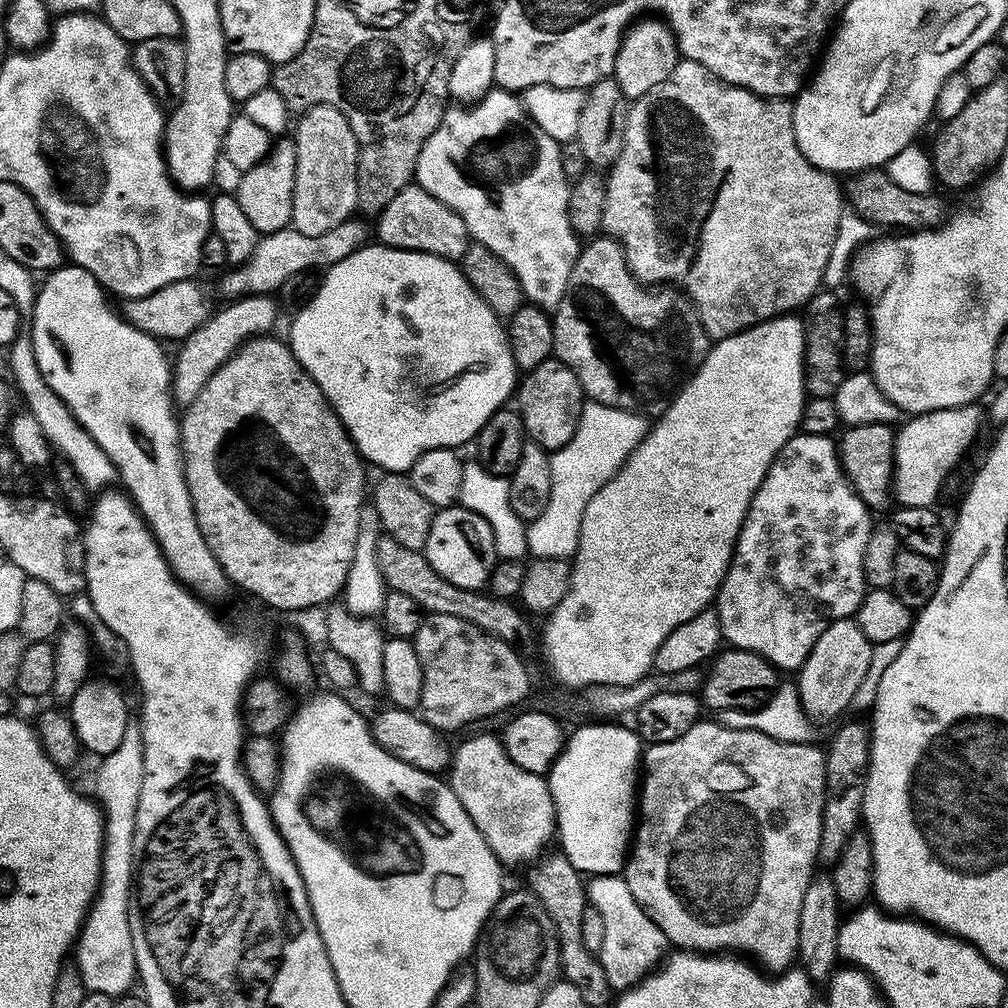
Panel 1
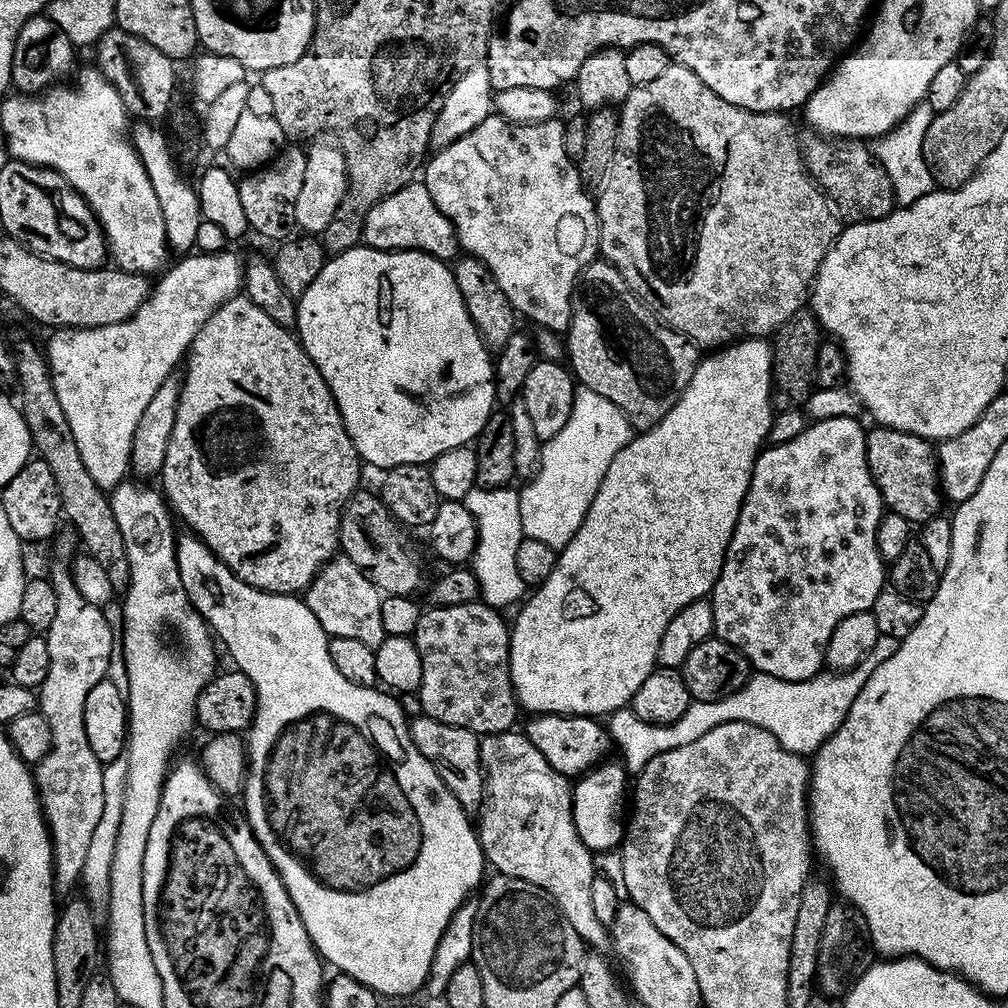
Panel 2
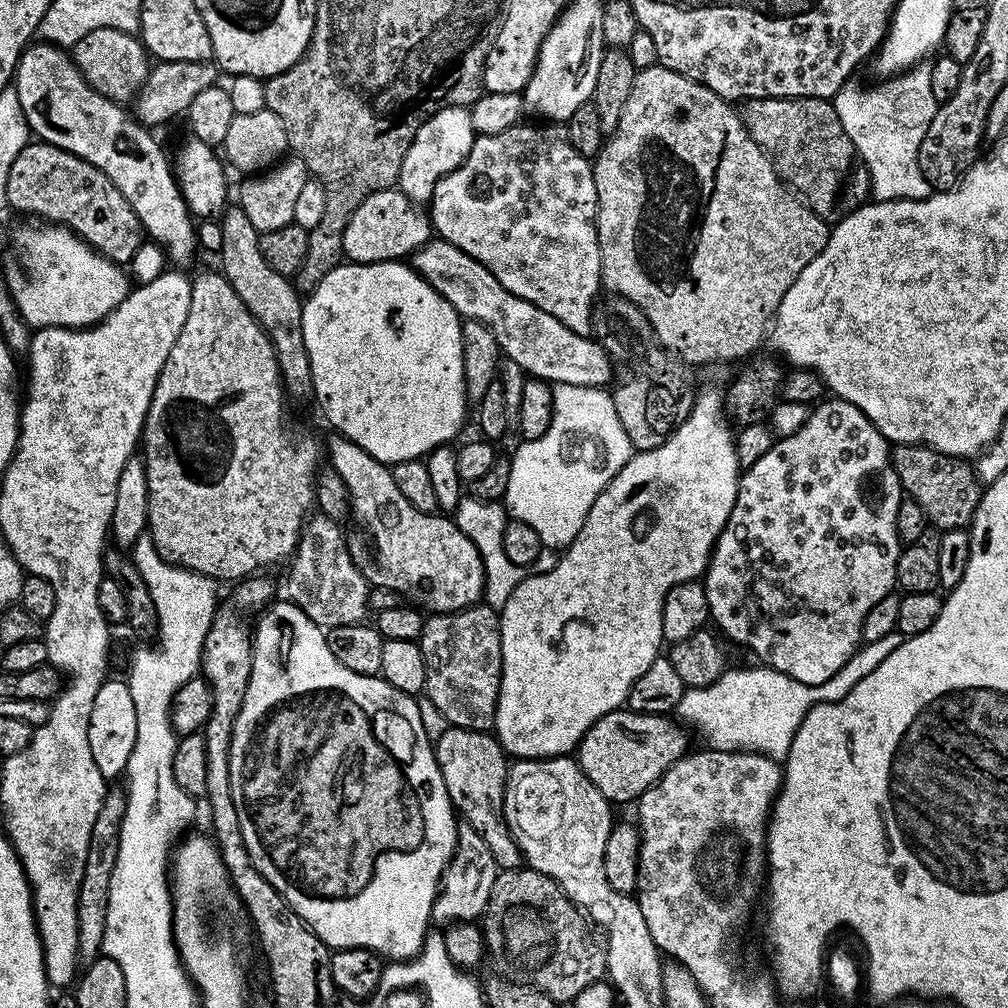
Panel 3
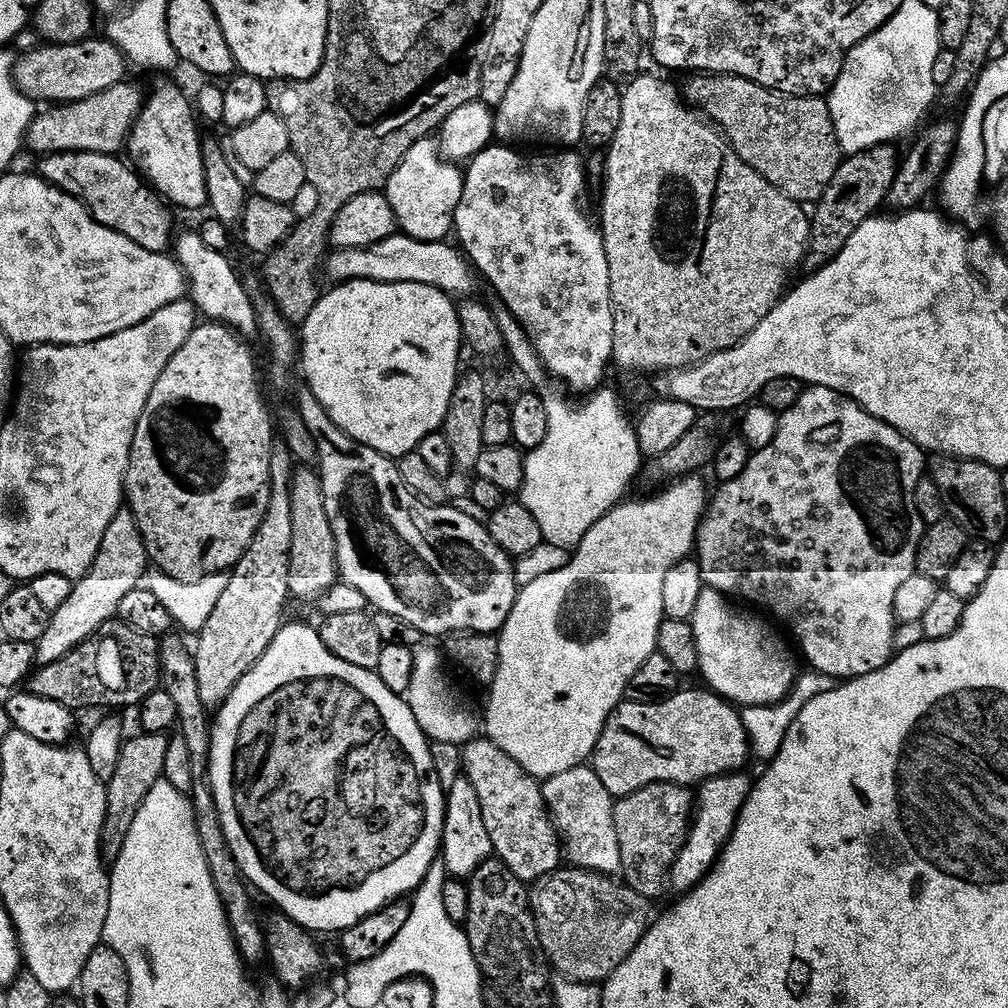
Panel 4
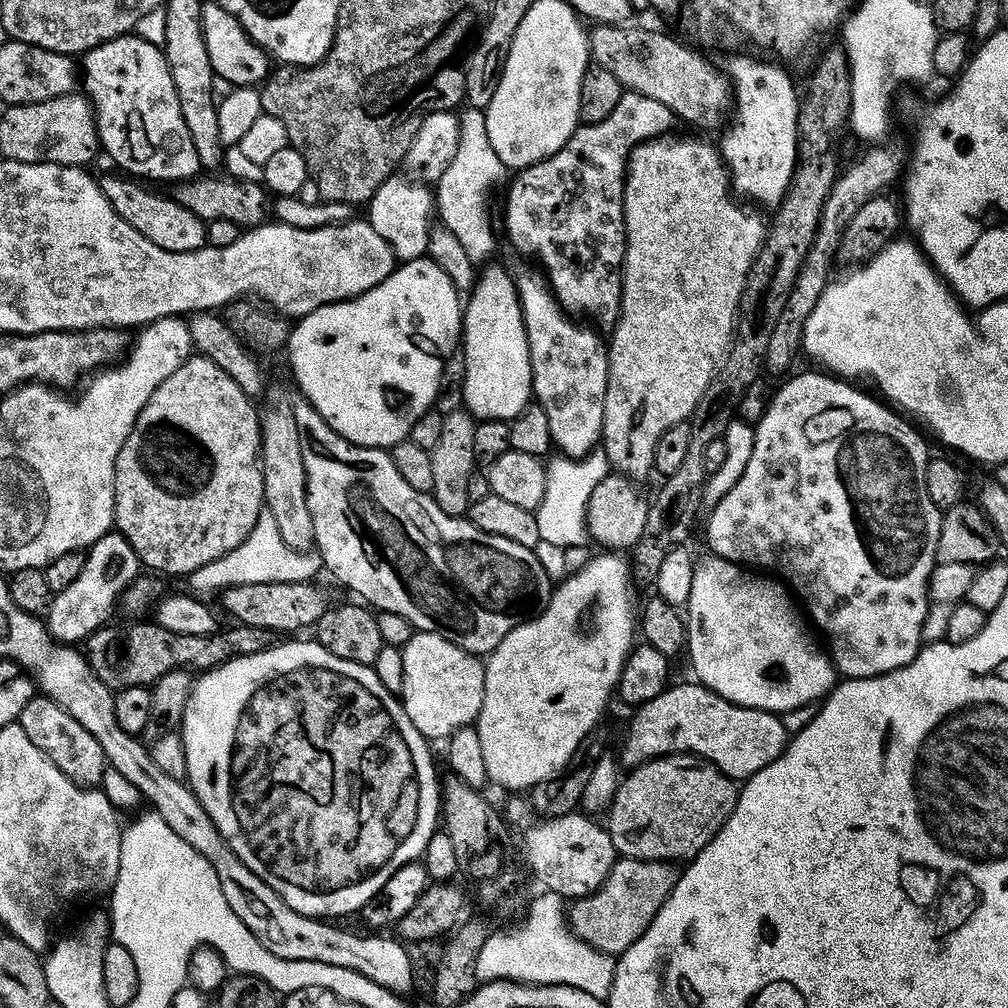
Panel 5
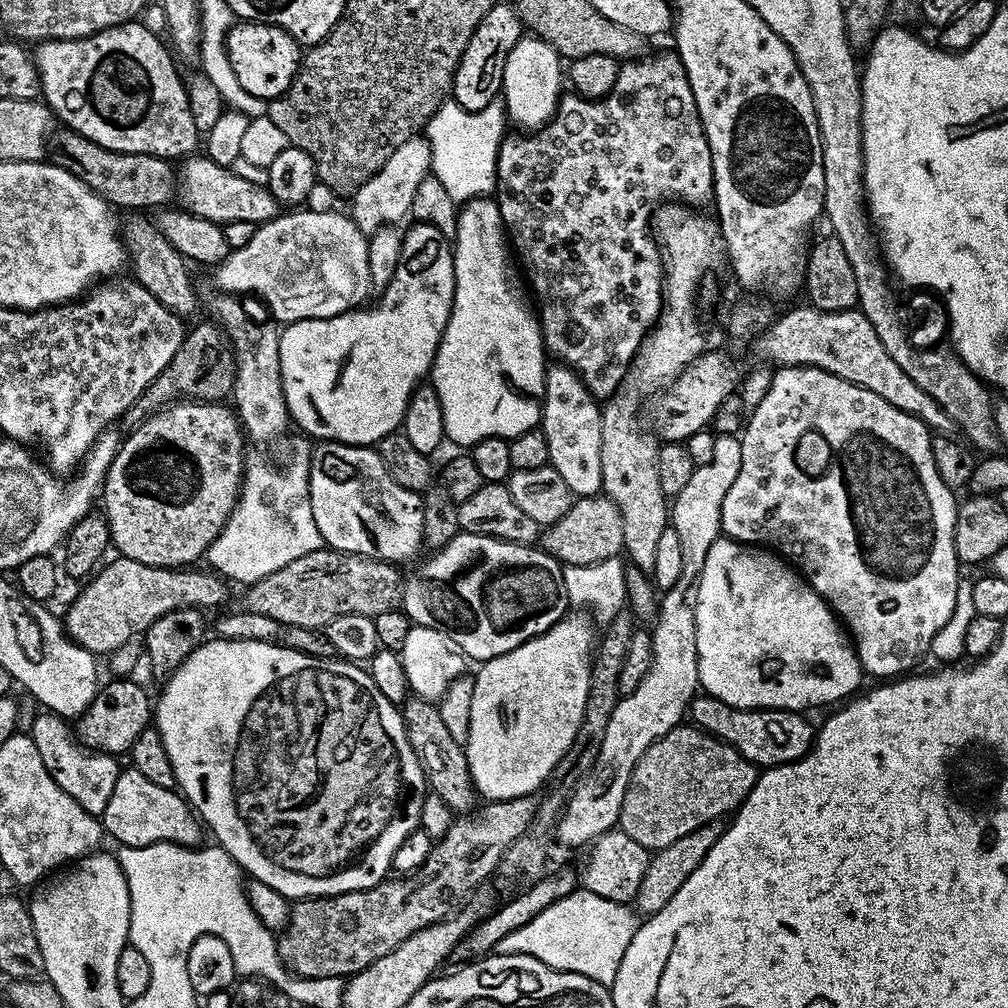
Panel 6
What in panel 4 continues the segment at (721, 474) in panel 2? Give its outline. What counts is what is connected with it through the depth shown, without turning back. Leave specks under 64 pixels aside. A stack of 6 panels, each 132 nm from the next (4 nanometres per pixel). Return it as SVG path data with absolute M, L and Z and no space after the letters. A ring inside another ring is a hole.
M689 474L681 476L678 480L665 483L653 496L644 496L641 500L621 499L615 504L576 545L572 556L561 568L552 568L549 572L540 572L533 580L528 580L519 585L516 593L516 601L506 618L506 622L500 627L498 639L498 666L492 679L488 692L488 705L482 714L482 728L486 731L487 739L494 741L518 766L522 766L531 776L547 778L554 774L562 774L562 770L570 770L574 766L585 763L591 757L594 746L598 742L598 734L602 734L602 726L606 718L616 708L616 705L624 699L626 682L630 682L630 674L646 662L650 653L656 651L656 635L660 621L665 619L662 610L662 581L666 578L666 570L674 566L678 561L685 559L693 551L696 543L696 528L700 525L700 518L706 507L706 492L704 496L704 484L699 480L699 475Z

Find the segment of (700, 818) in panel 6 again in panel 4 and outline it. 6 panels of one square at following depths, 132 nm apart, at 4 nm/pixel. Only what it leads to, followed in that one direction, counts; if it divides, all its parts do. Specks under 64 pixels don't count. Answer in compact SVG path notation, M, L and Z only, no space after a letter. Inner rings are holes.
M654 782L619 797L613 803L614 834L618 834L618 854L623 883L638 894L655 898L668 879L676 851L688 837L688 826L694 816L694 796L685 785Z

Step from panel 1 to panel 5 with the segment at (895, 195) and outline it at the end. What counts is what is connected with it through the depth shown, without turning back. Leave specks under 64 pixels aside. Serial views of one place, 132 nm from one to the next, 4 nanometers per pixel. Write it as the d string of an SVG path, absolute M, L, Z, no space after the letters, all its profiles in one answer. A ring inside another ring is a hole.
M596 24L588 33L591 59L601 64L627 91L662 102L677 121L685 120L704 132L723 129L734 104L731 83L702 53L652 28Z

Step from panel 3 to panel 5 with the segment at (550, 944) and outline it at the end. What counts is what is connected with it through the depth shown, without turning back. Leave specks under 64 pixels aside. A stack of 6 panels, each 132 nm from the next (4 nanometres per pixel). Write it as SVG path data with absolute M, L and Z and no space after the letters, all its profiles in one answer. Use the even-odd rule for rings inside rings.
M617 859L616 863L612 865L610 874L602 882L602 886L591 896L579 897L573 903L576 905L573 908L571 905L567 909L566 919L577 938L594 946L599 952L609 954L625 952L627 948L634 946L634 942L638 942L638 938L642 938L642 934L650 926L650 922L654 922L654 914L658 914L658 910L662 910L662 902L666 902L666 898L670 898L680 873L681 869L675 863L667 860Z

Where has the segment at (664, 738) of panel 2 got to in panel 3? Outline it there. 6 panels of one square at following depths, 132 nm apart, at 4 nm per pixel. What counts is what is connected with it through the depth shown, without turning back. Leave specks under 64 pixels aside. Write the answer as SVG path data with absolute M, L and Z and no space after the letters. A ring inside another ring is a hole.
M894 631L877 640L861 643L850 662L846 662L842 670L830 674L830 678L821 684L798 682L778 670L763 666L736 668L733 672L732 669L725 670L718 682L710 686L685 688L675 715L689 729L697 728L709 749L721 752L757 752L782 762L788 757L794 734L798 726L802 726L802 718L806 718L813 706L834 702L850 694L850 690L854 690L854 686L858 686L858 682L862 682L870 670L875 670L884 659L894 654L894 650L898 650L901 639L900 633Z

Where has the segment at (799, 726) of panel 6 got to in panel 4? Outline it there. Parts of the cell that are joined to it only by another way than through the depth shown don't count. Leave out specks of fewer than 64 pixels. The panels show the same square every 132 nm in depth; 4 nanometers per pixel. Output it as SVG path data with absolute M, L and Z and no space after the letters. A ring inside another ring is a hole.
M681 687L664 700L630 702L623 699L616 705L602 726L602 734L598 734L598 742L590 757L590 766L598 778L602 778L602 786L606 786L612 797L625 796L654 782L696 786L715 776L724 776L727 772L739 772L745 767L743 764L750 757L750 745L737 705L707 687L699 687Z

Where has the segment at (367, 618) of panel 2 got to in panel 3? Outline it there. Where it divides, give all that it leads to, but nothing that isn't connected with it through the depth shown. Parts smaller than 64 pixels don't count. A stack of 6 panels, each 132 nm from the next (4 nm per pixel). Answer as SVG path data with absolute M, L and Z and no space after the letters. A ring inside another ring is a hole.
M319 514L309 515L305 525L300 530L300 541L290 557L292 569L288 572L288 596L291 603L298 605L319 626L325 630L361 623L364 615L369 615L368 594L370 585L368 579L358 570L354 558L350 558L350 550L345 529L335 520Z

